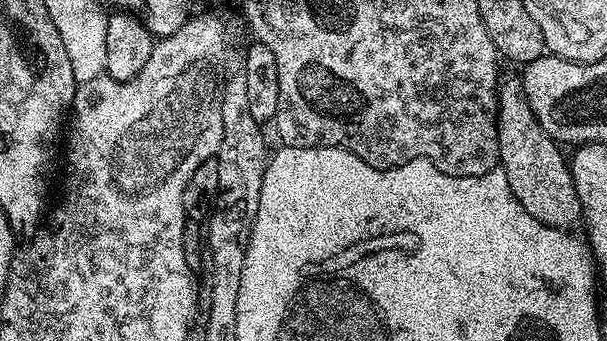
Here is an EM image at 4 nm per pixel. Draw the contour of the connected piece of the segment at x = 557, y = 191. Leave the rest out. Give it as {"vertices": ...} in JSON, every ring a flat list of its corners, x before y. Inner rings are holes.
{"vertices":[[504,77,499,84,499,123,497,124,497,136,499,137,499,166,505,172,509,180,509,188,513,196,527,211,539,222,544,222,546,226,558,226,560,228,574,227,574,222,578,223,583,217,581,200,577,200,577,188,573,184,571,167,568,159,563,158,560,143,549,137,545,128,533,116,533,108,529,108,529,100,523,91,522,81,518,77]]}

